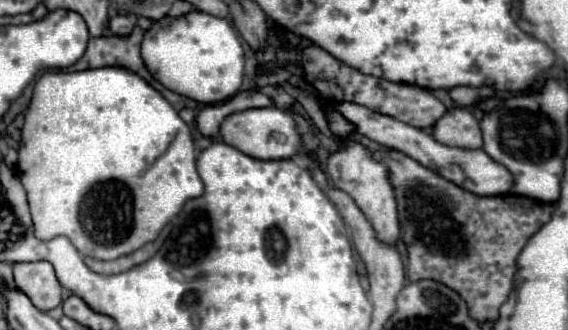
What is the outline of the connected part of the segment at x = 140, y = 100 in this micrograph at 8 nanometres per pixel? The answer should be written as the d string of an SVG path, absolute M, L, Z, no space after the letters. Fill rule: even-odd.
M121 68L45 71L35 84L31 104L25 112L17 162L19 180L29 196L35 236L41 240L67 236L79 254L95 260L115 260L139 250L157 238L161 228L189 198L203 194L195 152L190 127L179 118L173 106L137 74ZM109 96L117 96L117 100L113 102Z

